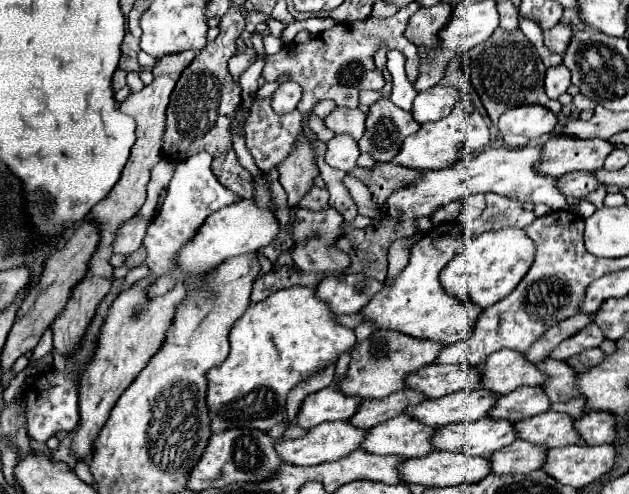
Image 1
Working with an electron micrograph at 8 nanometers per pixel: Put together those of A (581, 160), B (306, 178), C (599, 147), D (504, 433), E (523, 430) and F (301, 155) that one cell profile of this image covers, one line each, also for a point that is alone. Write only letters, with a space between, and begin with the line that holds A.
A C
B F
D
E

